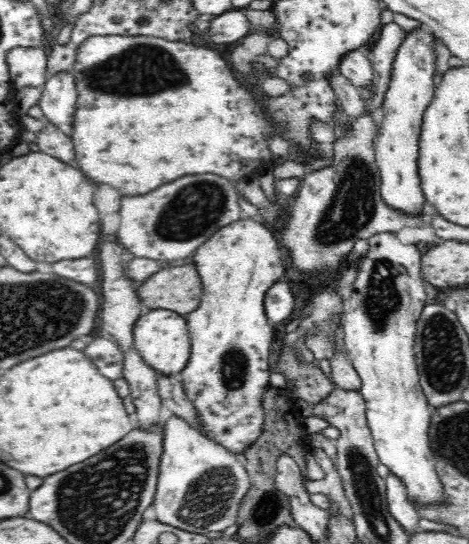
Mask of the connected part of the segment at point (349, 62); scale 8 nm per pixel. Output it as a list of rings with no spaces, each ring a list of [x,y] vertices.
[[[363,48],[348,51],[341,57],[339,74],[351,80],[356,88],[366,88],[375,85],[376,73],[373,70],[369,54]]]

